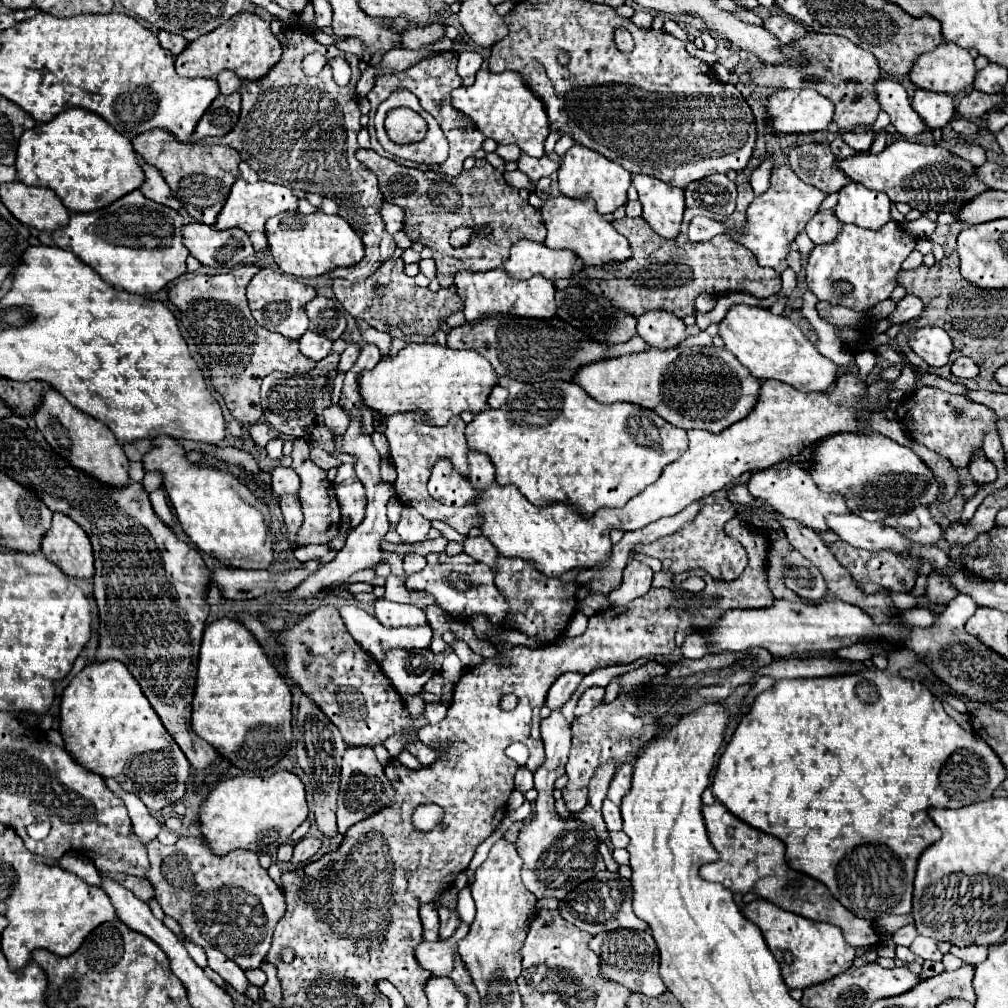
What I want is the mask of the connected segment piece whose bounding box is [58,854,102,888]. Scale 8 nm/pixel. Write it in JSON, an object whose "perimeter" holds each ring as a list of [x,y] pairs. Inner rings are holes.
{"perimeter":[[[66,854],[58,866],[70,874],[76,874],[80,880],[84,880],[90,886],[102,886],[100,878],[98,878],[98,870],[94,868],[92,860],[86,860],[86,856],[76,856],[76,854]]]}

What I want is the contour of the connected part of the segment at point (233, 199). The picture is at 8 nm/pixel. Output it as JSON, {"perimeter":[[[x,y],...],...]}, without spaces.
{"perimeter":[[[238,178],[230,190],[230,196],[222,208],[222,212],[216,218],[214,230],[228,230],[228,228],[240,228],[244,230],[254,246],[254,254],[258,256],[258,260],[264,260],[268,256],[268,242],[266,242],[266,234],[264,234],[264,222],[270,216],[276,216],[284,210],[296,210],[298,208],[298,198],[292,194],[290,188],[280,186],[280,184],[270,184],[270,182],[262,182],[258,180],[256,184],[248,184],[246,180]]]}

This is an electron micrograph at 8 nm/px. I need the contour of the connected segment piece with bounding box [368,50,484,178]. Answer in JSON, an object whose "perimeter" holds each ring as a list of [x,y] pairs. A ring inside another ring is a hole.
{"perimeter":[[[440,52],[440,54],[436,54],[434,58],[426,58],[426,60],[422,60],[422,62],[418,62],[416,66],[412,66],[410,70],[406,70],[406,72],[396,72],[396,74],[384,74],[384,76],[378,76],[376,78],[376,84],[374,84],[374,88],[370,90],[370,94],[368,94],[368,100],[370,100],[370,112],[368,113],[369,116],[369,124],[368,124],[368,132],[370,134],[370,141],[371,141],[371,149],[377,152],[380,156],[390,158],[397,163],[409,167],[409,168],[416,168],[419,170],[432,170],[434,172],[442,172],[442,174],[446,174],[446,176],[450,176],[450,178],[454,178],[454,176],[458,176],[460,172],[462,172],[462,162],[468,158],[468,156],[472,156],[476,150],[480,150],[482,148],[482,142],[484,142],[484,134],[472,124],[472,120],[470,118],[466,118],[466,116],[462,116],[458,110],[454,110],[452,106],[450,106],[450,92],[454,90],[454,88],[458,88],[458,86],[462,86],[462,78],[456,74],[456,60],[458,60],[458,54],[456,52]],[[398,88],[408,88],[412,94],[416,94],[418,96],[418,100],[420,100],[420,106],[426,110],[426,112],[430,112],[438,122],[440,122],[440,128],[442,128],[442,132],[444,132],[444,136],[448,138],[448,142],[450,142],[450,156],[448,156],[448,160],[444,162],[444,164],[434,165],[434,168],[425,168],[424,164],[418,164],[416,162],[410,160],[404,160],[402,158],[398,158],[393,156],[392,154],[386,152],[380,143],[378,142],[376,136],[376,129],[374,126],[374,119],[376,115],[376,111],[378,106],[394,92],[394,90],[398,90]]]}

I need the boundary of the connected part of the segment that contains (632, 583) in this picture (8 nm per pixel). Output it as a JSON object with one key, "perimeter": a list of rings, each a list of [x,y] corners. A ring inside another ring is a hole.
{"perimeter":[[[630,560],[624,568],[622,586],[618,590],[610,592],[610,596],[608,596],[610,604],[612,606],[626,606],[634,598],[644,596],[650,590],[652,576],[654,576],[654,572],[650,568],[646,568],[646,564],[642,564],[638,560]]]}

